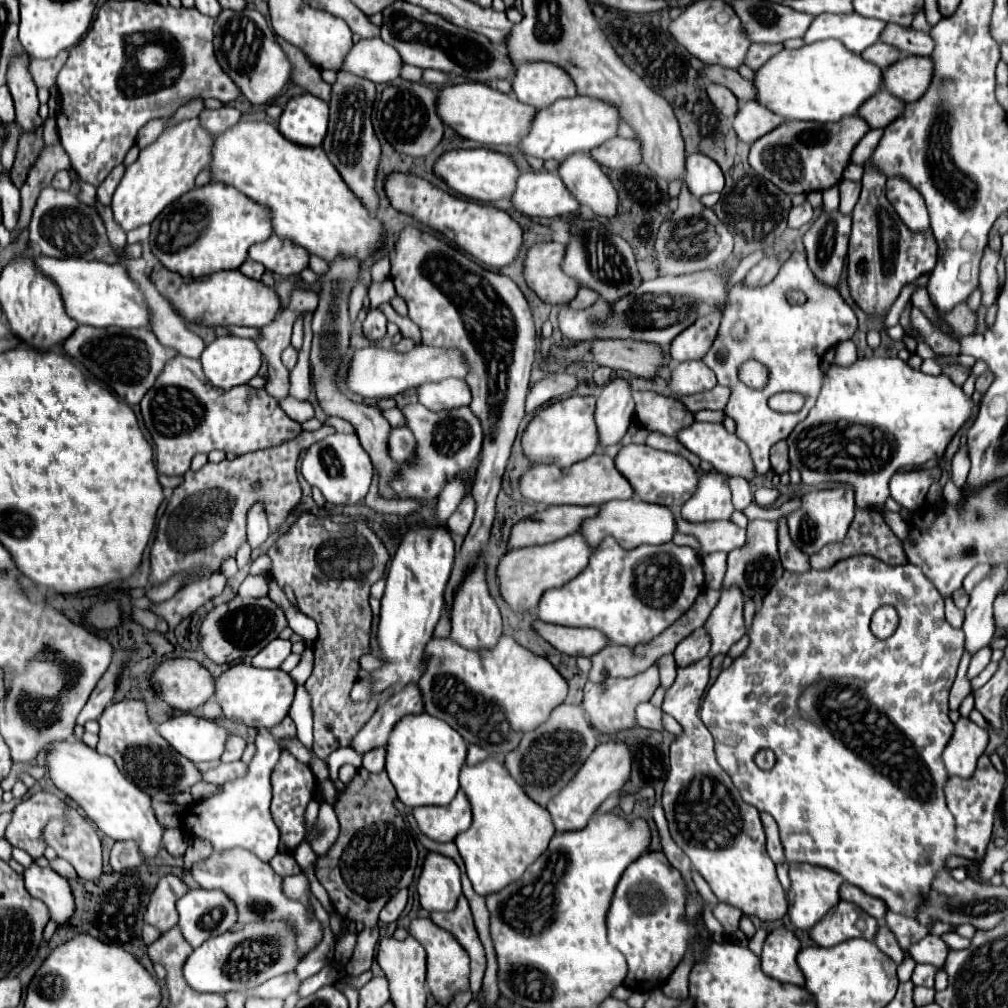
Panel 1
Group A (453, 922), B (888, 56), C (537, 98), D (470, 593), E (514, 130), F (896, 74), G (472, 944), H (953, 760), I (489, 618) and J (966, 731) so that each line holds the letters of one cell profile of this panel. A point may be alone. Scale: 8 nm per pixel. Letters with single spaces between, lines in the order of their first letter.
A G
B
C
D I
E
F
H J

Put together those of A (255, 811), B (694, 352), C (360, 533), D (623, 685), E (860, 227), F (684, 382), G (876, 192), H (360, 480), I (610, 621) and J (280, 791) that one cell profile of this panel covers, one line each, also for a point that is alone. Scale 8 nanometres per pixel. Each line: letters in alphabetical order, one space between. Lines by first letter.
A
B
C
D
E G
F
H
I
J

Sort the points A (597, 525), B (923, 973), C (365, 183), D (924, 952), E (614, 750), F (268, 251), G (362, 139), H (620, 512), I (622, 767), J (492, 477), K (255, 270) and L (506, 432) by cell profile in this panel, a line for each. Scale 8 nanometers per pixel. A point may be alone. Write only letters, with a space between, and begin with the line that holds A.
A H
B
C G
D
E I
F
J L
K

